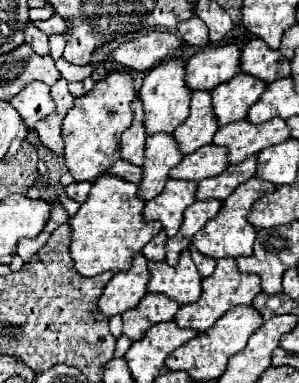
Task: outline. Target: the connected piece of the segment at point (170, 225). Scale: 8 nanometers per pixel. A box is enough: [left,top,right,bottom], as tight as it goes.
[143,180,197,238]

